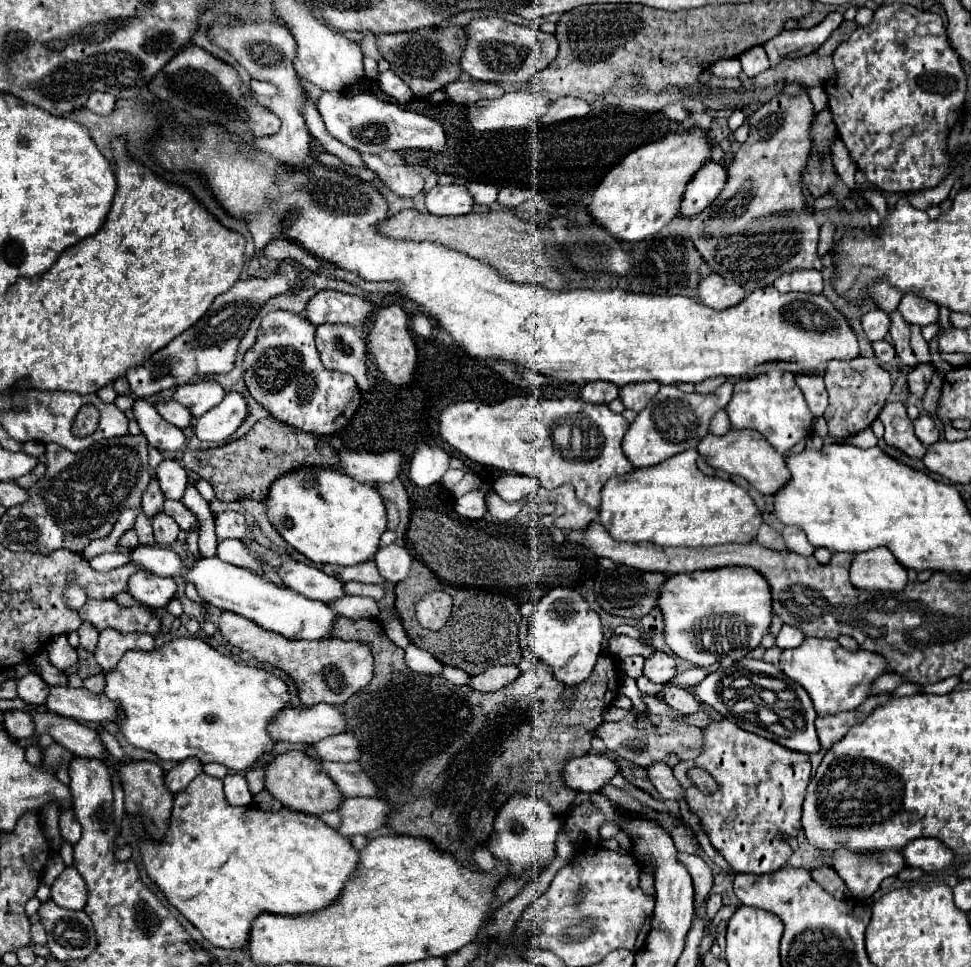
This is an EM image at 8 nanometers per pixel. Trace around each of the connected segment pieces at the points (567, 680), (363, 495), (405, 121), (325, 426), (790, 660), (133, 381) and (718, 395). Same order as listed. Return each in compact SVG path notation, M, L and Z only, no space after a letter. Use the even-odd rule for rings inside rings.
M557 586L552 588L546 596L542 596L542 598L536 602L533 614L527 619L528 627L525 640L521 640L519 637L521 650L523 646L526 646L538 662L544 662L546 666L550 666L554 678L558 678L558 682L562 682L564 688L566 688L566 692L560 696L560 700L562 700L564 704L570 704L572 696L576 694L574 688L576 688L578 684L582 684L584 680L588 680L588 676L590 676L592 670L594 670L596 658L598 658L600 652L602 652L602 638L604 638L604 634L602 634L600 616L588 606L588 602L586 602L574 588Z
M318 466L294 470L272 484L266 506L268 518L282 538L318 564L352 566L372 560L386 530L386 508L380 492L338 470Z
M322 92L316 100L316 108L326 124L326 130L342 144L368 154L382 154L384 150L426 149L441 152L446 144L442 126L418 112L402 110L396 104L382 102L372 94L346 96L342 92Z
M268 312L258 328L254 346L244 354L244 380L250 396L274 418L316 434L334 434L358 409L362 394L356 380L344 372L326 370L314 344L316 326L294 312Z
M806 638L798 648L782 652L780 668L786 676L790 676L794 682L806 688L816 706L818 716L826 716L854 710L858 704L862 704L868 698L872 680L886 672L886 662L882 660L882 656L874 652L844 650L836 640Z
M282 266L278 272L266 280L254 278L254 280L238 280L228 292L216 296L210 310L186 332L176 336L168 346L158 350L144 366L128 370L126 378L130 382L132 392L138 398L146 398L152 394L158 394L172 386L188 384L192 376L206 376L206 374L224 374L234 368L234 356L240 338L250 326L250 320L258 314L262 304L270 300L272 296L284 294L292 290L296 284L300 284L300 274L294 266Z
M724 382L714 394L684 394L674 384L662 386L654 400L638 414L638 418L630 424L622 448L626 458L634 464L634 468L650 468L658 466L670 456L676 456L688 448L698 446L698 442L708 434L710 418L728 404L732 396L732 382Z

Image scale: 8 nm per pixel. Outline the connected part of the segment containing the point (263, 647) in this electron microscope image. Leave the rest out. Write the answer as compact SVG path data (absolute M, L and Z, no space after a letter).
M222 612L220 630L224 640L232 646L252 652L260 662L268 662L286 674L290 674L298 686L298 694L304 706L314 706L320 702L326 704L344 704L352 694L362 690L374 676L374 658L364 642L346 642L340 638L332 640L286 640L276 632L266 632L258 628L252 620L246 620L234 612Z

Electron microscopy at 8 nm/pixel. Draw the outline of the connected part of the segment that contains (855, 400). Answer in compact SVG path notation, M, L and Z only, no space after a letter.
M862 356L846 364L838 364L838 362L828 364L824 372L824 382L830 396L830 404L824 412L824 418L828 422L830 436L842 438L842 440L868 428L878 418L882 406L888 402L888 396L892 392L890 374L884 368L880 368L874 360L862 358Z

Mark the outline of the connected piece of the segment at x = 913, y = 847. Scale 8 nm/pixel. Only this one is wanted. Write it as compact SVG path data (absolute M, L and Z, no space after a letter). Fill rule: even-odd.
M918 838L906 844L906 848L902 850L902 858L910 868L936 872L952 866L954 854L946 844L942 844L936 838Z

